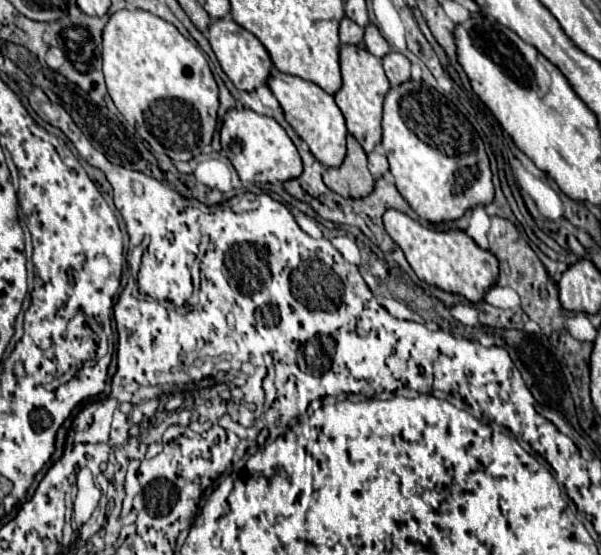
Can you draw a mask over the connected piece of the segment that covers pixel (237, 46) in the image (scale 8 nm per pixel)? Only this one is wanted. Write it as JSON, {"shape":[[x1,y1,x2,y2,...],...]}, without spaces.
{"shape":[[221,18,213,20,209,26,209,44,223,68,223,72,229,76,229,80,235,84,237,90,253,92,255,88,267,84,271,72,273,72,273,62,265,46,245,28,241,28,233,18]]}

